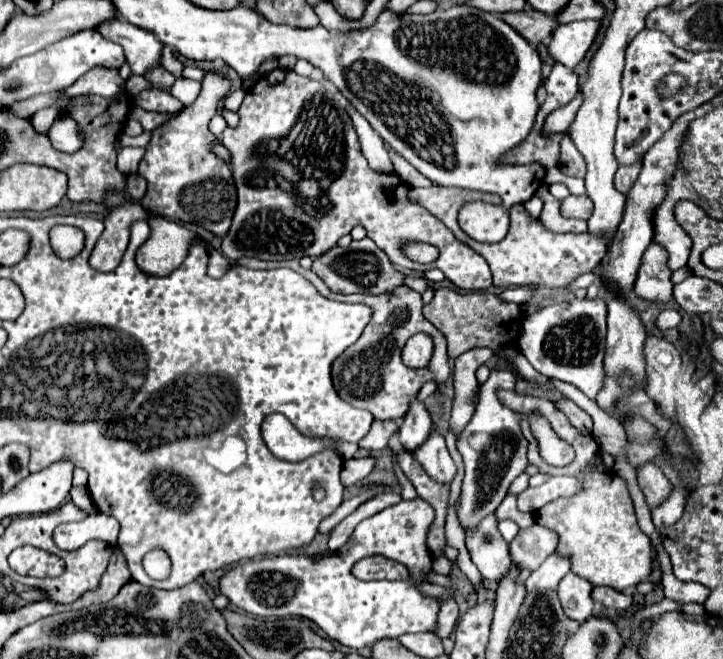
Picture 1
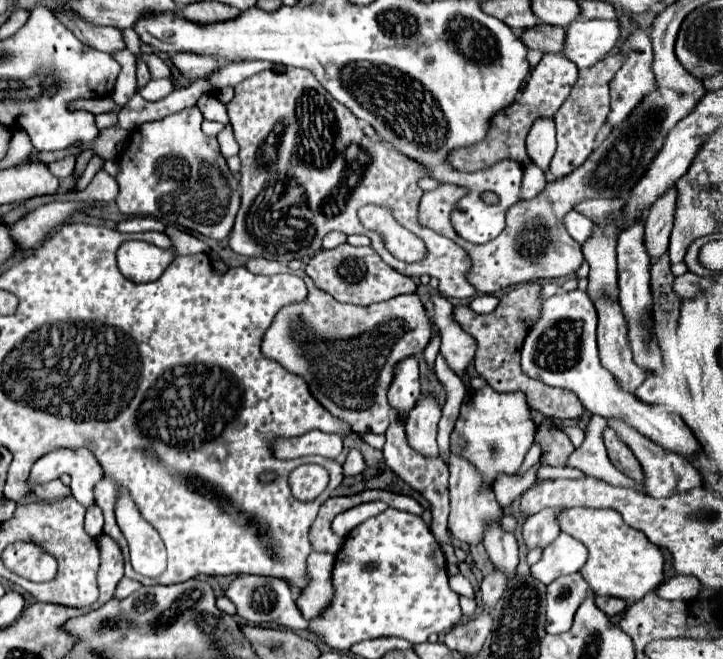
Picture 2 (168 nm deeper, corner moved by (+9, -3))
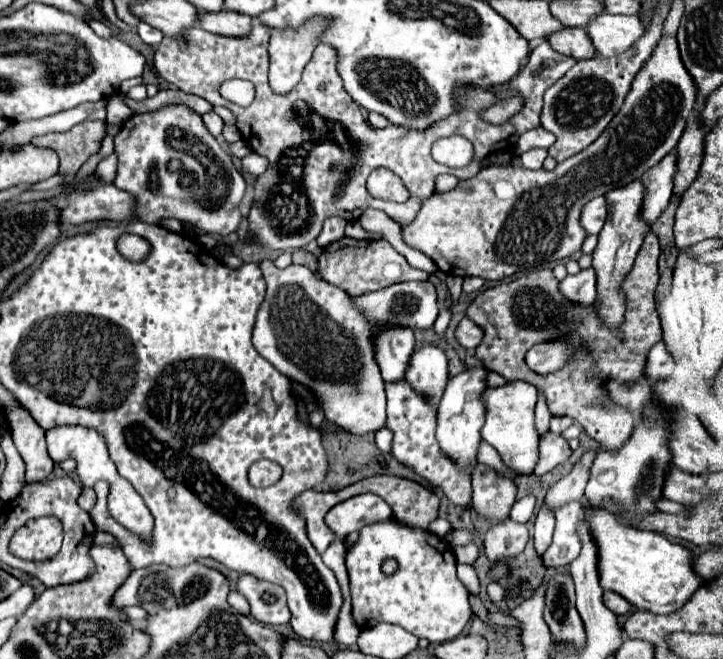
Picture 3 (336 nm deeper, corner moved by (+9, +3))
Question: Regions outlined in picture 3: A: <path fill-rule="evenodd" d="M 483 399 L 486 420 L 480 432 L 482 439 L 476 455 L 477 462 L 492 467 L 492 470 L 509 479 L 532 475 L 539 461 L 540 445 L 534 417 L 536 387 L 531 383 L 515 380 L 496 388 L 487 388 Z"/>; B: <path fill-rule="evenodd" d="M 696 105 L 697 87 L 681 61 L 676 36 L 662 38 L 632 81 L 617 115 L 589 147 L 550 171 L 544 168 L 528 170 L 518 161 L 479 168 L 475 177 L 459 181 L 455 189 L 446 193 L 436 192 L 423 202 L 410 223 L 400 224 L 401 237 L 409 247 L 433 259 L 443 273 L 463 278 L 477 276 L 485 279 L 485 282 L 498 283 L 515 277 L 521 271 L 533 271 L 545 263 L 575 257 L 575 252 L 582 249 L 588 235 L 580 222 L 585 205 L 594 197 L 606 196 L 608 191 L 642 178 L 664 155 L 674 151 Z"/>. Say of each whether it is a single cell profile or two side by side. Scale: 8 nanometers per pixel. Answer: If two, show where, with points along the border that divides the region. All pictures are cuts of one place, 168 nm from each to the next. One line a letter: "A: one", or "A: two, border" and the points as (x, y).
A: two, border (482, 439), (486, 440), (502, 457), (503, 463), (518, 475)
B: one

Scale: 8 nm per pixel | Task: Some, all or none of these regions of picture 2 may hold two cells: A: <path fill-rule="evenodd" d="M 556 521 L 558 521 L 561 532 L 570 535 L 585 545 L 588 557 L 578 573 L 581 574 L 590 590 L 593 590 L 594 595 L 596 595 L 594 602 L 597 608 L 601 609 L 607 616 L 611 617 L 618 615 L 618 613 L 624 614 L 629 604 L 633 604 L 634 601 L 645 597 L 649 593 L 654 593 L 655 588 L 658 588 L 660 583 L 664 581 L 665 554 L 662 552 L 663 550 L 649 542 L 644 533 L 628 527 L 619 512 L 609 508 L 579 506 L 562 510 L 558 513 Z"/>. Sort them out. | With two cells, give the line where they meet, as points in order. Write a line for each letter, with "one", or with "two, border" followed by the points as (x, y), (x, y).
A: two, border (596, 596), (598, 594), (616, 596), (623, 598), (629, 603)

